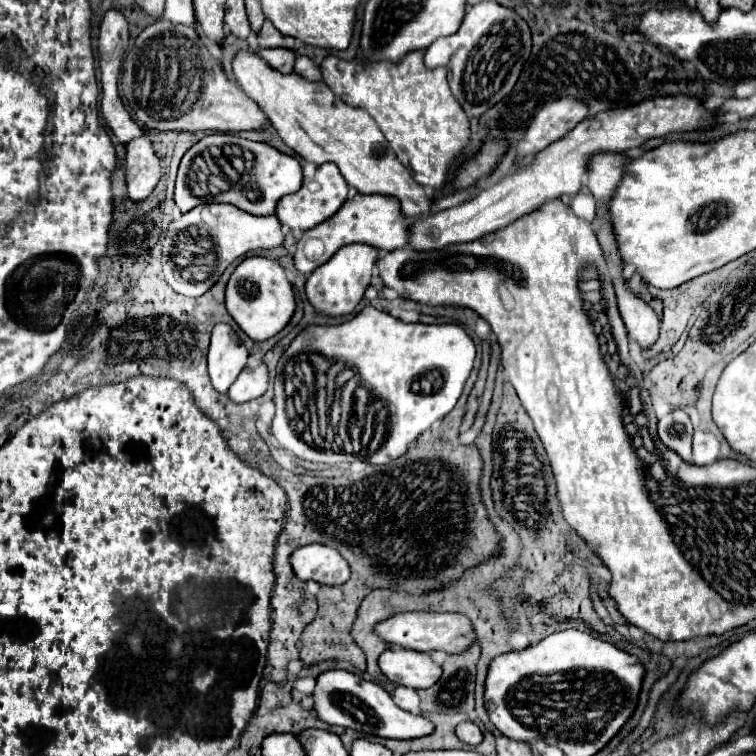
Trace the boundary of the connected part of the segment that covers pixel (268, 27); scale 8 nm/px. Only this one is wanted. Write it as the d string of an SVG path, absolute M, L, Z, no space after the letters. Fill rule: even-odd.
M264 22L262 30L258 34L258 46L260 48L288 48L288 50L296 50L296 40L280 34L272 26L272 22Z

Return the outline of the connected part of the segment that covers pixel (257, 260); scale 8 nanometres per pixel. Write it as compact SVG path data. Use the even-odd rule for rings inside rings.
M252 256L246 258L230 276L230 282L226 286L226 308L236 324L252 340L262 342L286 328L296 310L296 296L284 268L276 260Z

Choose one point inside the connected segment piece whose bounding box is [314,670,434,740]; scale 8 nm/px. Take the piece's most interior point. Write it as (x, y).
(341, 698)

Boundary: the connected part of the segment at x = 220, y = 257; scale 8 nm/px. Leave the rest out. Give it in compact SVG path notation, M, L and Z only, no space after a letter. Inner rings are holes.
M202 204L172 220L162 240L162 268L168 286L182 296L206 294L222 272L242 254L258 248L278 248L284 242L276 216L254 216L232 204Z

